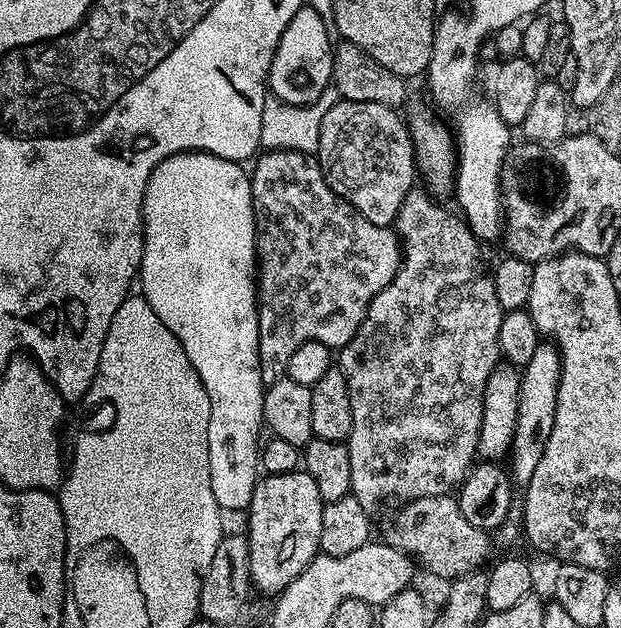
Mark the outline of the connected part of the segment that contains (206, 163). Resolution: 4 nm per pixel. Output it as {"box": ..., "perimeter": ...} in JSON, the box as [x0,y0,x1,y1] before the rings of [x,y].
{"box":[140,151,264,512],"perimeter":[[[181,151],[179,155],[168,157],[164,161],[160,161],[160,165],[156,165],[156,169],[152,169],[152,173],[148,177],[148,185],[144,193],[144,201],[142,202],[142,232],[144,233],[144,249],[142,250],[142,266],[140,268],[140,294],[143,299],[148,301],[148,305],[152,305],[152,313],[156,313],[156,317],[160,317],[160,321],[164,321],[164,325],[175,337],[180,341],[180,345],[184,349],[184,353],[188,353],[188,361],[192,361],[192,369],[196,369],[196,373],[200,377],[200,381],[204,385],[204,389],[208,393],[208,401],[210,402],[210,416],[208,417],[208,469],[212,477],[212,497],[216,497],[219,508],[223,512],[242,511],[245,512],[252,501],[252,493],[256,489],[260,478],[260,438],[258,434],[264,431],[264,420],[262,418],[262,397],[264,394],[264,384],[262,382],[262,374],[258,368],[258,288],[256,286],[256,236],[254,234],[254,202],[252,201],[252,193],[250,192],[250,177],[247,168],[241,162],[233,159],[222,159],[219,155],[209,155],[207,151]]]}

